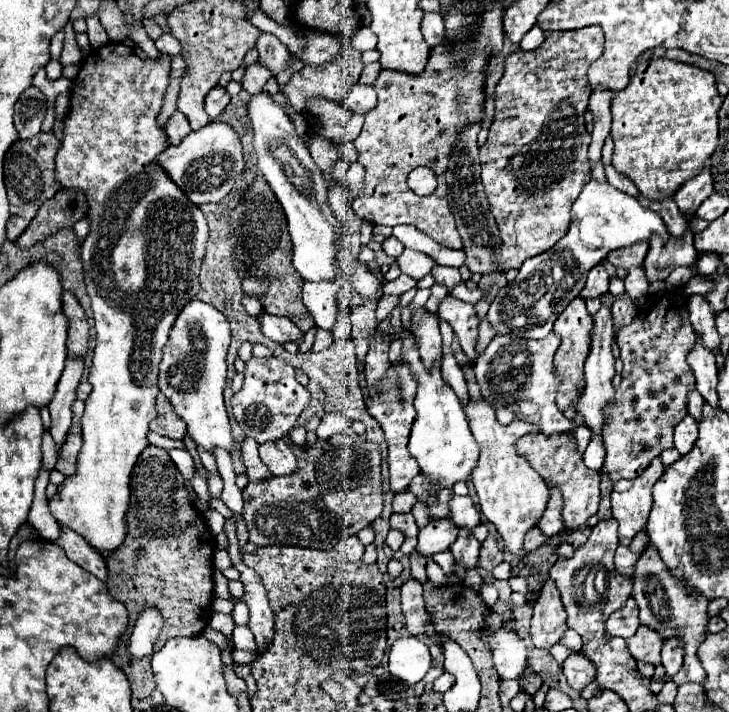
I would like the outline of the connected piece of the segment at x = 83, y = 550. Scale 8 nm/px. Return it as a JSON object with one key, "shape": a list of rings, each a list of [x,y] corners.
{"shape":[[[60,526],[60,538],[54,542],[60,548],[64,548],[66,556],[76,562],[78,566],[82,566],[84,570],[92,572],[96,578],[106,580],[108,570],[106,570],[106,562],[102,558],[100,552],[96,552],[80,534],[76,534],[74,530],[68,530],[66,526]]]}

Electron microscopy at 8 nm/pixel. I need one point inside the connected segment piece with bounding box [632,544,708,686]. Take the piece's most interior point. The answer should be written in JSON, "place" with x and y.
{"place":[654,586]}

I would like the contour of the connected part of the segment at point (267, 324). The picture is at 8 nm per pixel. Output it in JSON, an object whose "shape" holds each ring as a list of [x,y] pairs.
{"shape":[[[262,314],[258,322],[260,322],[260,328],[262,328],[264,336],[268,336],[270,340],[274,340],[274,342],[278,342],[278,344],[300,342],[300,340],[304,338],[304,334],[302,334],[288,318]]]}

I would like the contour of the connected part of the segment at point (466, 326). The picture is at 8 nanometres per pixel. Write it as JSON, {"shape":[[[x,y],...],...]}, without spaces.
{"shape":[[[446,296],[444,302],[440,304],[438,316],[444,318],[452,326],[454,334],[460,338],[460,346],[464,354],[470,358],[470,362],[474,362],[478,356],[476,344],[478,344],[478,324],[480,324],[474,306],[458,298]]]}

